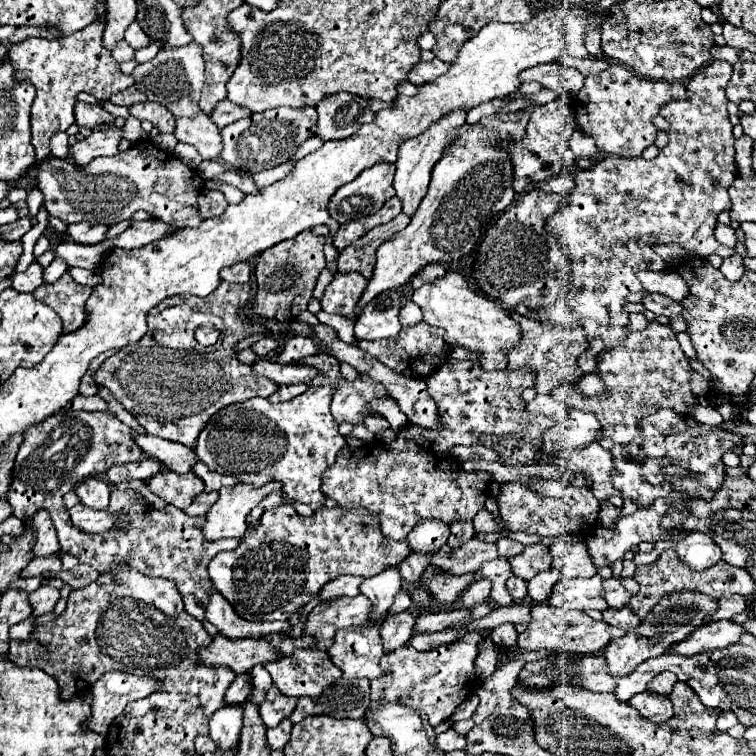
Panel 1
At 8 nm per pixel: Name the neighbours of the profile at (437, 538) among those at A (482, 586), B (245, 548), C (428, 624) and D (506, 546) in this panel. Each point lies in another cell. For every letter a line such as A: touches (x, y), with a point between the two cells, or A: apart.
A: apart
B: touches (409, 545)
C: apart
D: apart

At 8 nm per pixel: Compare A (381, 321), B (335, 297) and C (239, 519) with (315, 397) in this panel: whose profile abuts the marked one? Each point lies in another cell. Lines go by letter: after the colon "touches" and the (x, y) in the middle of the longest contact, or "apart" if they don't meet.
A: apart
B: apart
C: touches (262, 484)

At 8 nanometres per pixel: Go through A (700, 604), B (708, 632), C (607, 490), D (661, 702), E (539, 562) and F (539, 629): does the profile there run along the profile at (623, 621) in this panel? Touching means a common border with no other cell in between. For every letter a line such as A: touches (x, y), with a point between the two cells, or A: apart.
A: touches (635, 627)
B: apart
C: apart
D: apart
E: apart
F: touches (614, 625)

